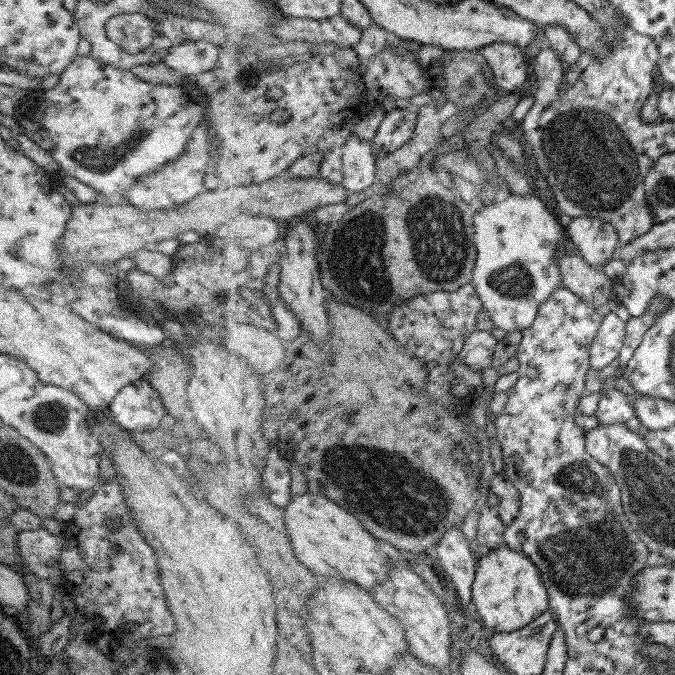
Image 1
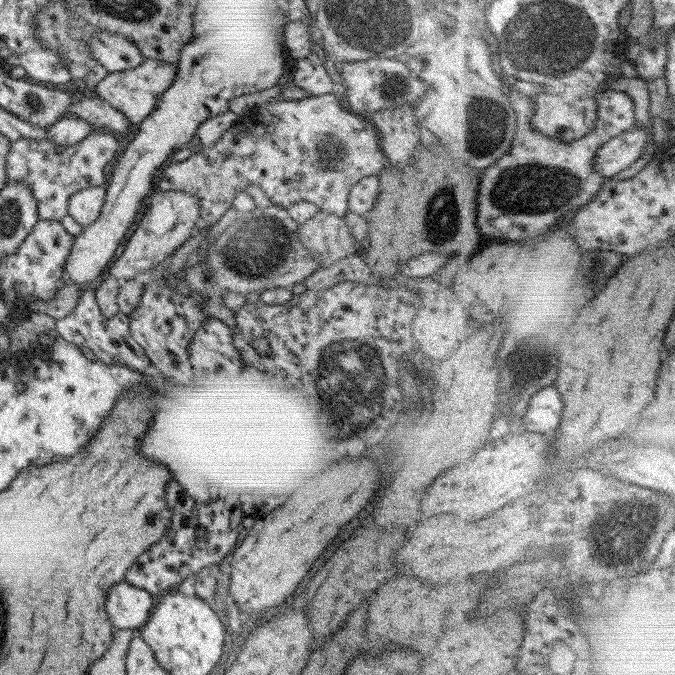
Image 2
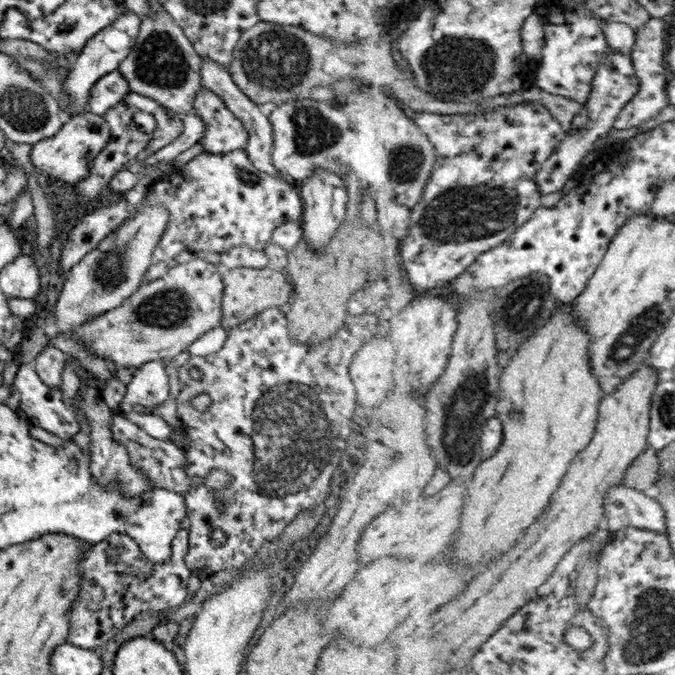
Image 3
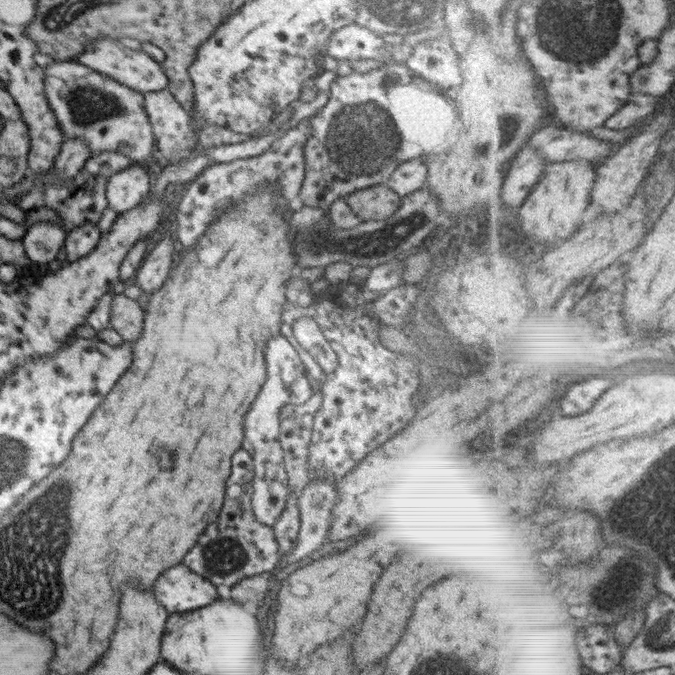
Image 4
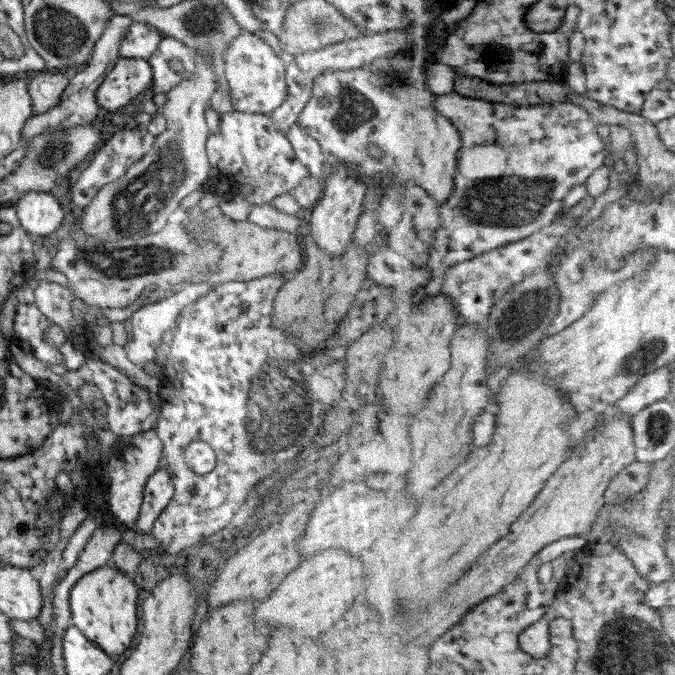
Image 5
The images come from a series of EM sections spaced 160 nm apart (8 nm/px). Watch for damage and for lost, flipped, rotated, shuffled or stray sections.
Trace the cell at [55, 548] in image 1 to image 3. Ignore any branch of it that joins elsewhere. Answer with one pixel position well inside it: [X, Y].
[655, 629]

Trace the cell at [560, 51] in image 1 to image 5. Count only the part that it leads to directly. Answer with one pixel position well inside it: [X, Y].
[44, 91]

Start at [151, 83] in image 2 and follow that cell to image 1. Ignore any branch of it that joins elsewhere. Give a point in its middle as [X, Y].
[507, 61]

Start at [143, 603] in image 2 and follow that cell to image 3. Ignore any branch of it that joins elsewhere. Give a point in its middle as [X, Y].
[76, 668]

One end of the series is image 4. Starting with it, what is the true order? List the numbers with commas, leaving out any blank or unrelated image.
4, 2, 3, 5, 1

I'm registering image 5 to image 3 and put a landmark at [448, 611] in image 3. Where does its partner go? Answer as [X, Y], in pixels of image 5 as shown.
[411, 597]

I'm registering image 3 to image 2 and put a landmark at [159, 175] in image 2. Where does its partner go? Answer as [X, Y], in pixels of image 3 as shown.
[85, 239]

